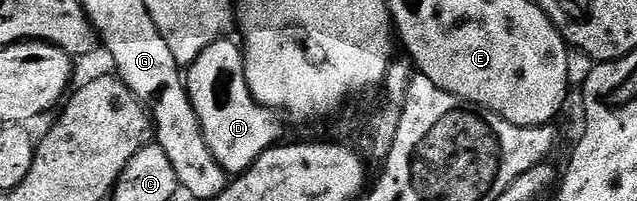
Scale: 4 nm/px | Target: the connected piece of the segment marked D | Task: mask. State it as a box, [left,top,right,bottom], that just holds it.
[185,37,284,176]

